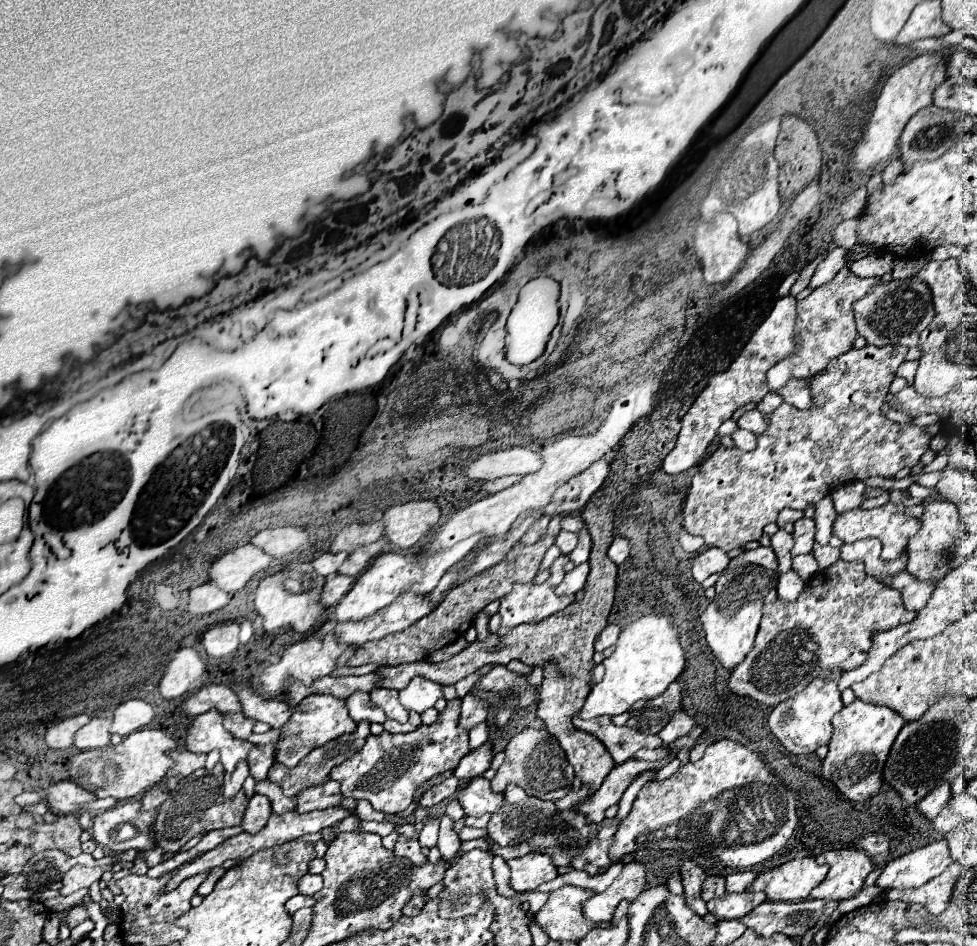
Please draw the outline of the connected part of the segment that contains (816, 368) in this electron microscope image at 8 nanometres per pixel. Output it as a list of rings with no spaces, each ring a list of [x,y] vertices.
[[[843,268],[837,272],[833,280],[815,288],[813,294],[807,296],[805,300],[799,300],[797,302],[797,326],[795,326],[795,332],[797,332],[795,334],[795,340],[797,340],[795,354],[787,356],[785,360],[775,364],[767,372],[769,390],[773,392],[781,390],[791,378],[811,378],[823,372],[823,368],[827,368],[827,364],[833,358],[851,350],[855,338],[859,336],[855,328],[855,318],[853,318],[853,302],[863,298],[867,292],[871,292],[871,288],[875,288],[881,282],[885,282],[881,276],[859,278],[851,274],[847,268]]]

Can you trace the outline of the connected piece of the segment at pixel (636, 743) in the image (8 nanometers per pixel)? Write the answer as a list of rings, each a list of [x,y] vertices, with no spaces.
[[[579,714],[573,718],[573,726],[577,730],[593,734],[597,740],[603,742],[611,758],[621,764],[629,760],[639,748],[657,748],[661,746],[657,736],[645,736],[637,730],[631,730],[627,726],[615,726],[611,722],[611,716],[597,716],[593,722],[585,722]]]

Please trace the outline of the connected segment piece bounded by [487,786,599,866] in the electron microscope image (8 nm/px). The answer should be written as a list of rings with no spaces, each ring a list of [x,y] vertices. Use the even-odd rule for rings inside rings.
[[[519,786],[507,788],[505,802],[499,814],[493,814],[487,824],[489,838],[493,838],[499,846],[509,846],[513,842],[525,840],[533,852],[549,854],[555,866],[569,866],[571,860],[579,856],[593,838],[597,838],[599,824],[587,822],[587,818],[581,816],[581,812],[577,812],[575,806],[559,812],[553,802],[533,798]],[[507,800],[511,800],[511,812],[507,812],[507,804],[505,804]]]

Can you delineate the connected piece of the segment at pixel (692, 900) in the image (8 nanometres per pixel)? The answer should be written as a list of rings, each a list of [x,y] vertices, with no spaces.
[[[683,858],[681,860],[681,878],[683,878],[683,886],[685,886],[685,900],[687,900],[687,906],[699,914],[699,916],[705,916],[707,914],[707,906],[705,902],[701,900],[699,892],[701,892],[701,884],[705,880],[705,872],[695,864],[691,862],[689,858]]]

